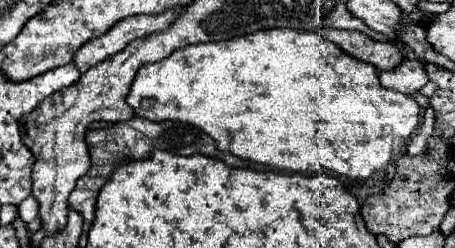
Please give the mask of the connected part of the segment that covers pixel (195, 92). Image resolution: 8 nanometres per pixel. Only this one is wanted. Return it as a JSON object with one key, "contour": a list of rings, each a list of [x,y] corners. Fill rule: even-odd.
{"contour":[[[292,28],[258,30],[230,40],[192,44],[160,62],[144,64],[130,86],[126,102],[142,118],[154,122],[178,120],[196,126],[214,138],[218,150],[242,160],[287,172],[330,170],[348,178],[368,178],[376,170],[384,170],[420,122],[416,100],[382,88],[374,66],[350,58],[316,32]],[[146,98],[150,106],[142,108]]]}

